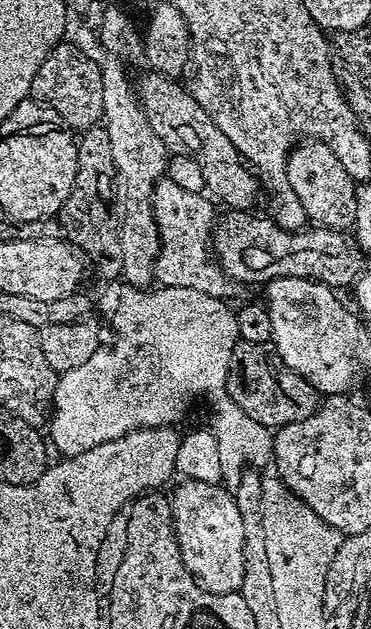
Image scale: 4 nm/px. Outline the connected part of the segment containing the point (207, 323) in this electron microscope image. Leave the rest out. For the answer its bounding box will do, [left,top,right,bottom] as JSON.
[49,287,273,477]

